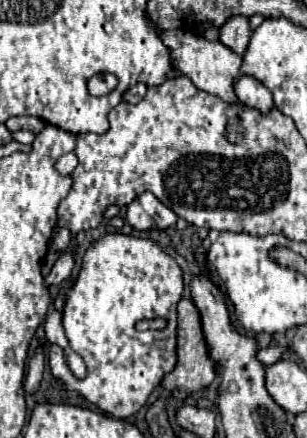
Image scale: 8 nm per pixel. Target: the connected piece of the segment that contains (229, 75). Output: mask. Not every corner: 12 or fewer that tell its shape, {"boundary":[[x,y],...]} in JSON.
{"boundary":[[160,30],[172,67],[212,96],[238,102],[240,56],[222,42]]}

